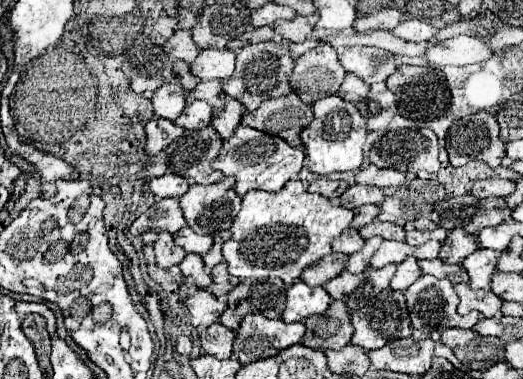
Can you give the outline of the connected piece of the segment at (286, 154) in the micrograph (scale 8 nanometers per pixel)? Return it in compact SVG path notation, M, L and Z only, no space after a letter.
M239 125L235 133L223 141L221 151L211 163L217 171L223 175L235 177L235 193L245 195L251 189L261 189L261 191L279 191L289 179L295 179L297 173L301 171L305 163L305 151L299 147L289 147L283 139L275 135L267 135L263 131L243 127Z

